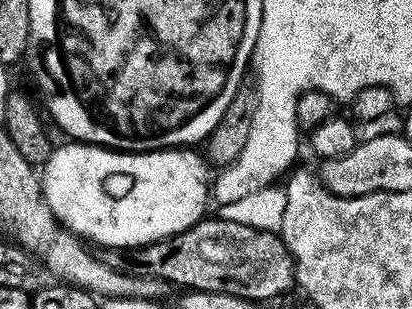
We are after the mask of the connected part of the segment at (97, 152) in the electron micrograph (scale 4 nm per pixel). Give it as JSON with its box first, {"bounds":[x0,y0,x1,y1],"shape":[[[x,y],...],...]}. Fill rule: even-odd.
{"bounds":[40,143,208,249],"shape":[[[66,143],[51,152],[50,158],[40,173],[42,194],[46,196],[48,207],[54,216],[70,230],[71,233],[87,242],[95,241],[102,249],[138,249],[141,245],[150,245],[154,241],[162,241],[166,237],[176,235],[188,227],[192,227],[197,221],[207,216],[206,197],[208,201],[208,177],[206,181],[206,169],[203,158],[194,154],[195,150],[190,147],[180,149],[157,149],[151,153],[123,153],[113,149],[104,149],[101,145],[87,145],[85,143]]]}

